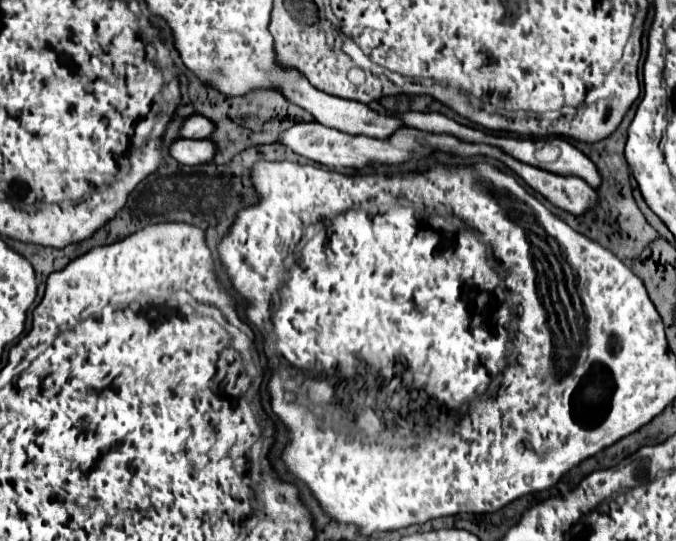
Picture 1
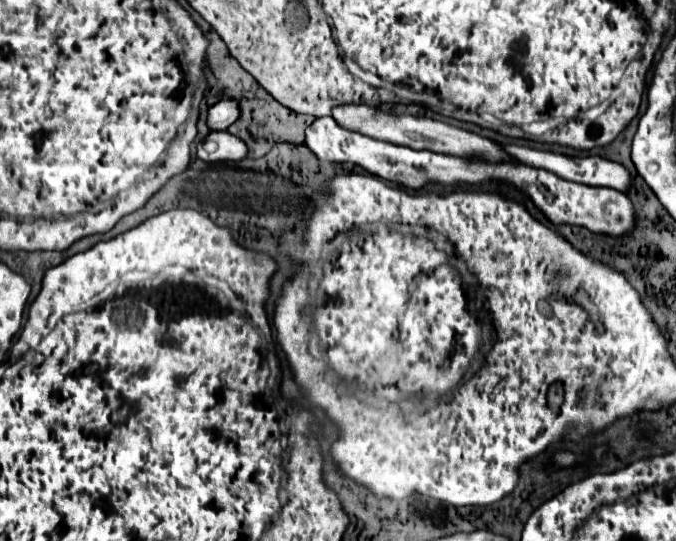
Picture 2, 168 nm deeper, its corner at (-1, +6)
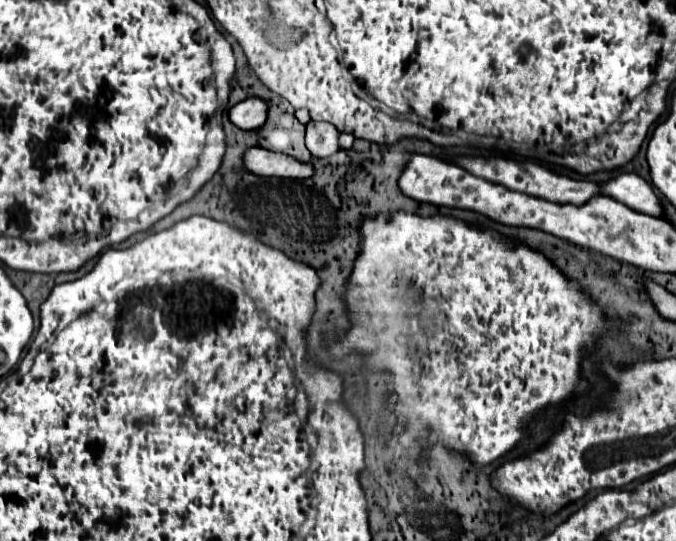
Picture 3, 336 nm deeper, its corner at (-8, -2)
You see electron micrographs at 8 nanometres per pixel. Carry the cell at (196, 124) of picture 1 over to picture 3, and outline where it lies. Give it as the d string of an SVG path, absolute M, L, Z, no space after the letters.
M248 97L230 109L230 121L240 129L260 129L266 121L266 101Z

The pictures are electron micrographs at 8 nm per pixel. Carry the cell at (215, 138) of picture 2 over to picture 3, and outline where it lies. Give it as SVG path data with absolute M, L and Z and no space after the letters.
M252 147L244 155L246 167L262 177L282 177L282 179L306 179L314 175L310 163L302 163L284 153L270 153L262 147Z

